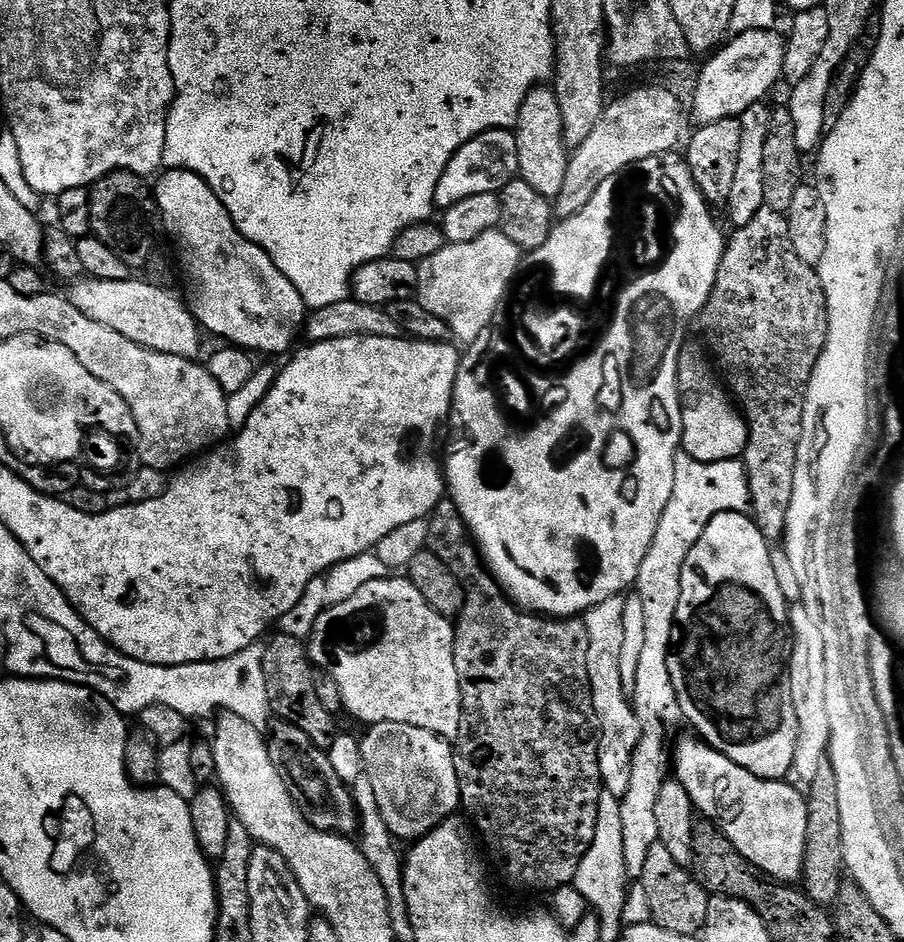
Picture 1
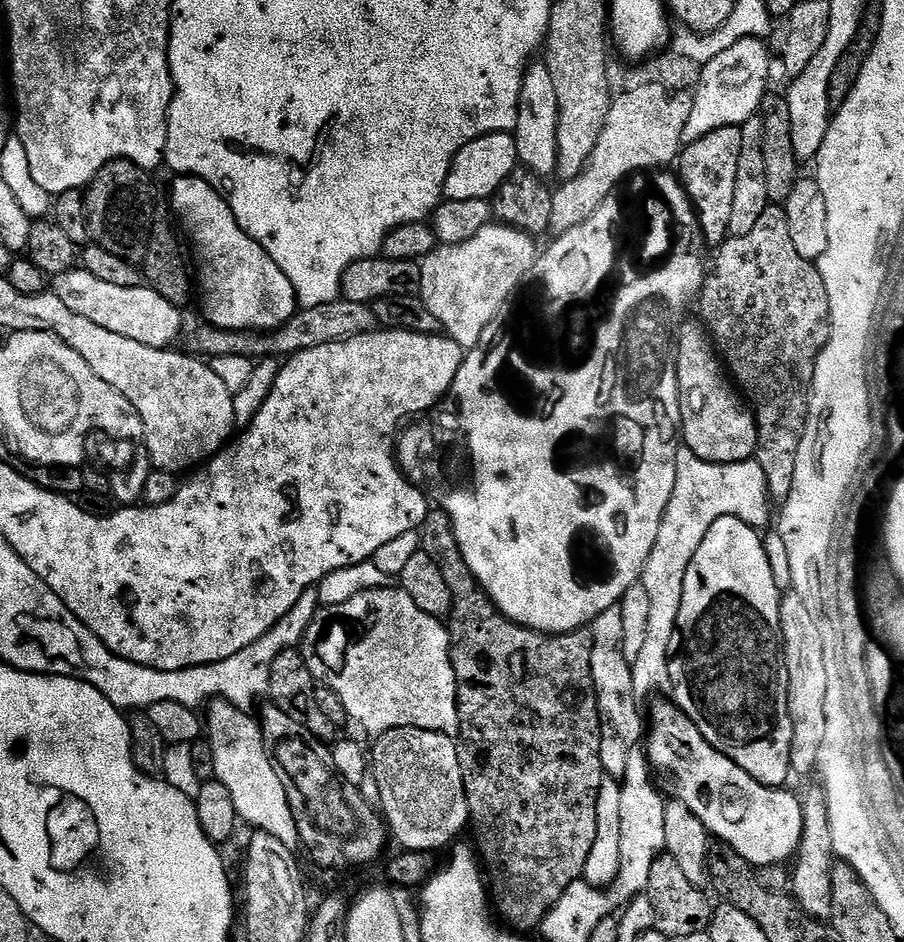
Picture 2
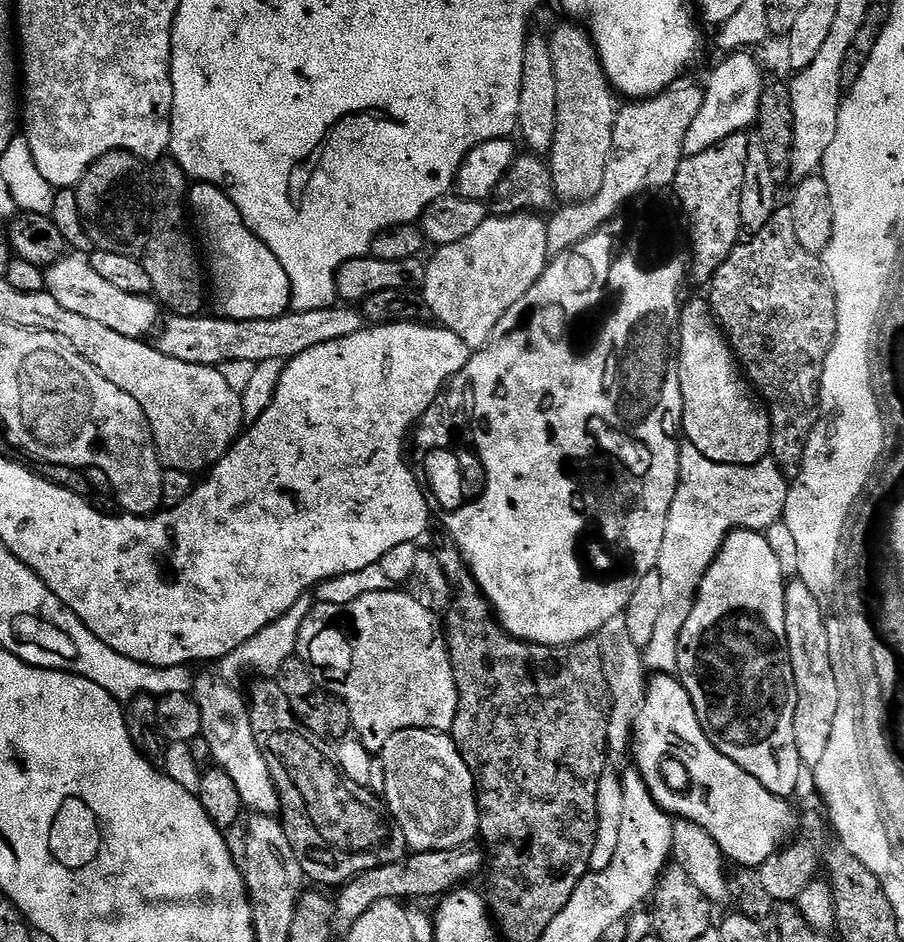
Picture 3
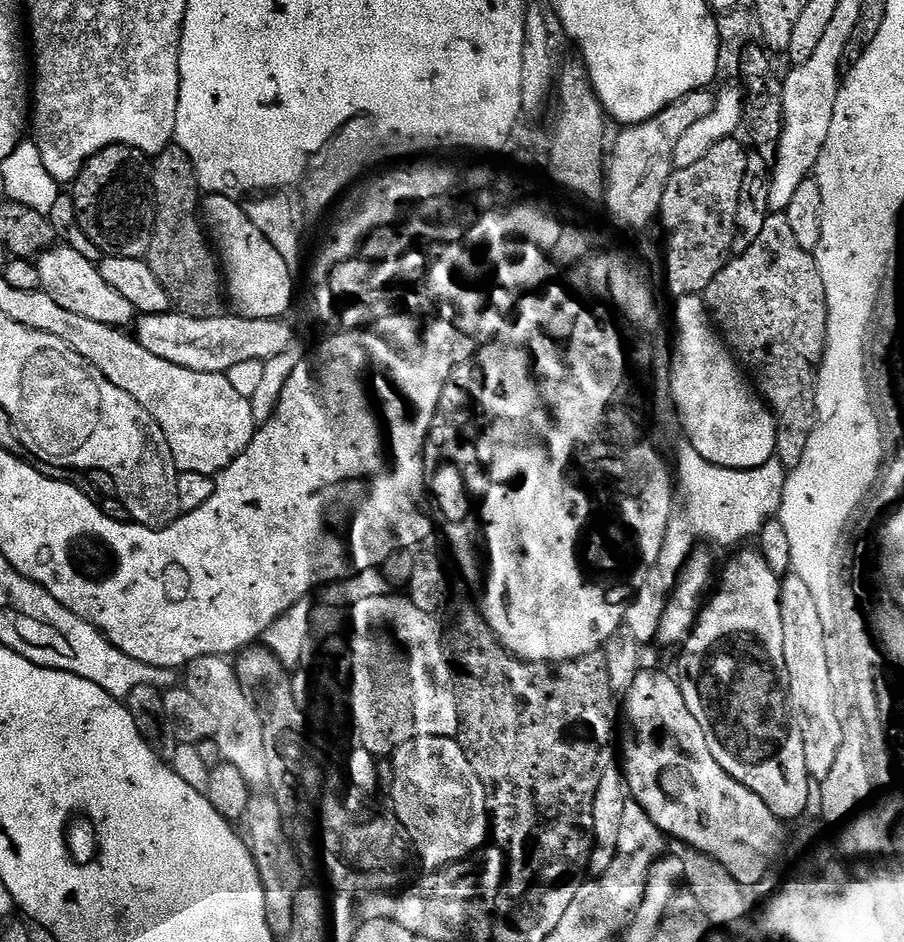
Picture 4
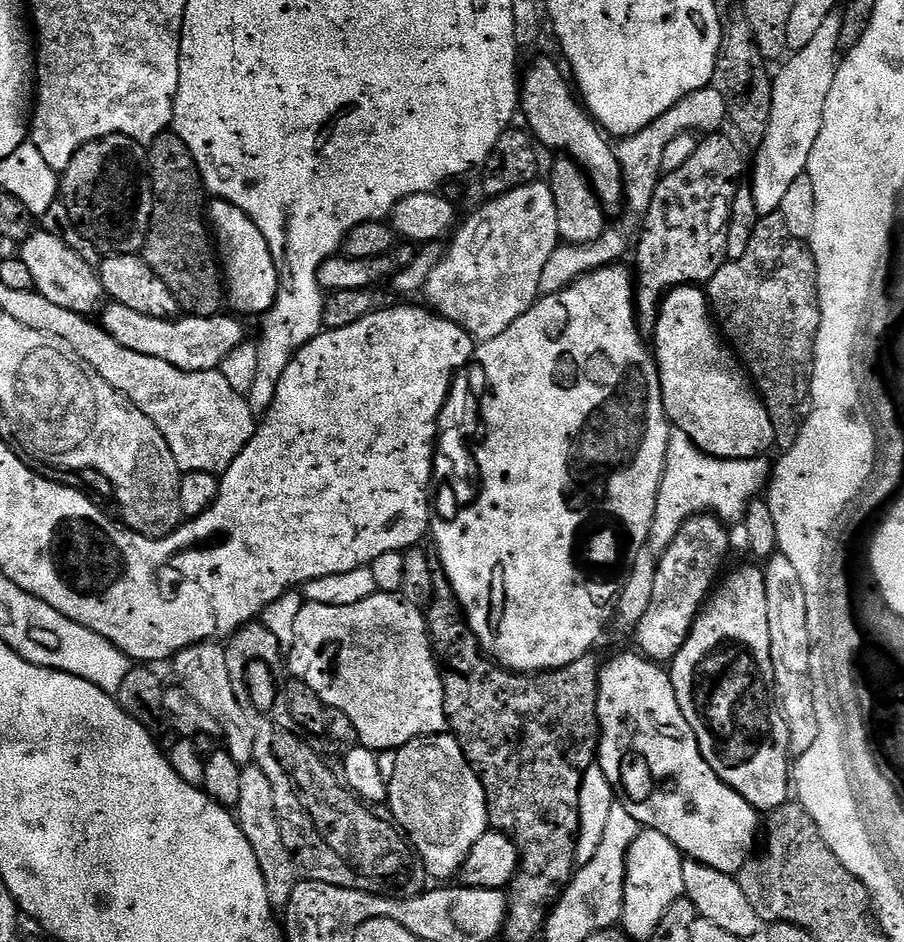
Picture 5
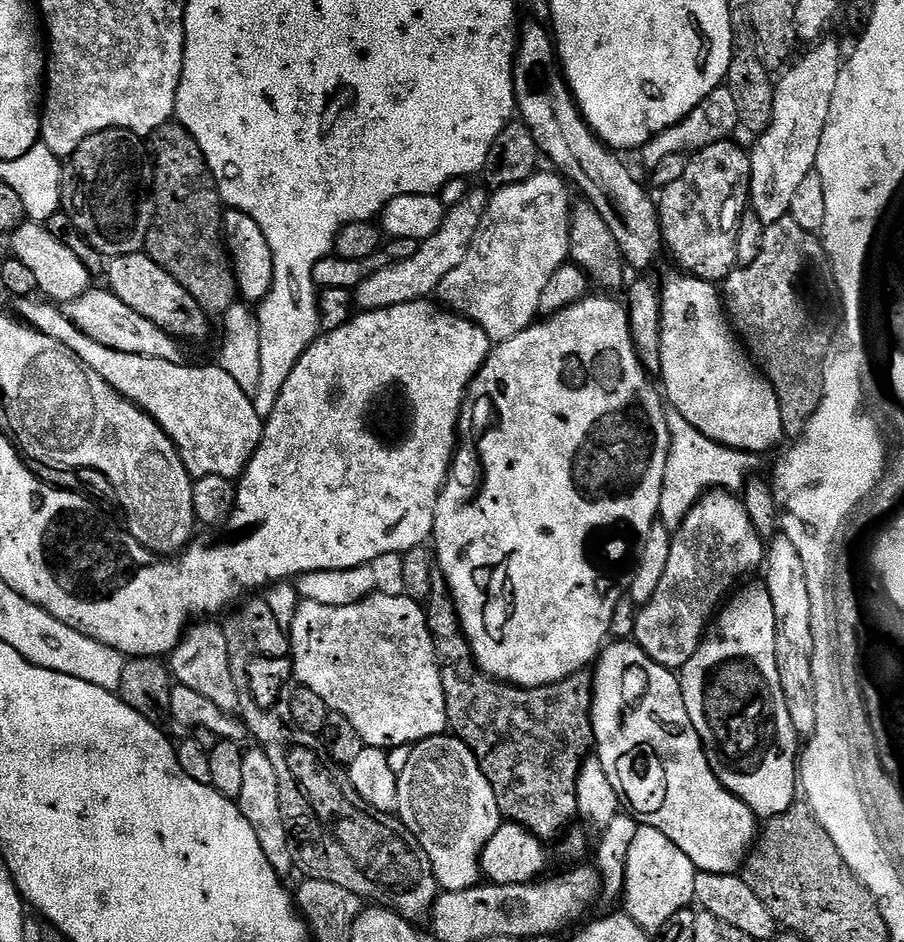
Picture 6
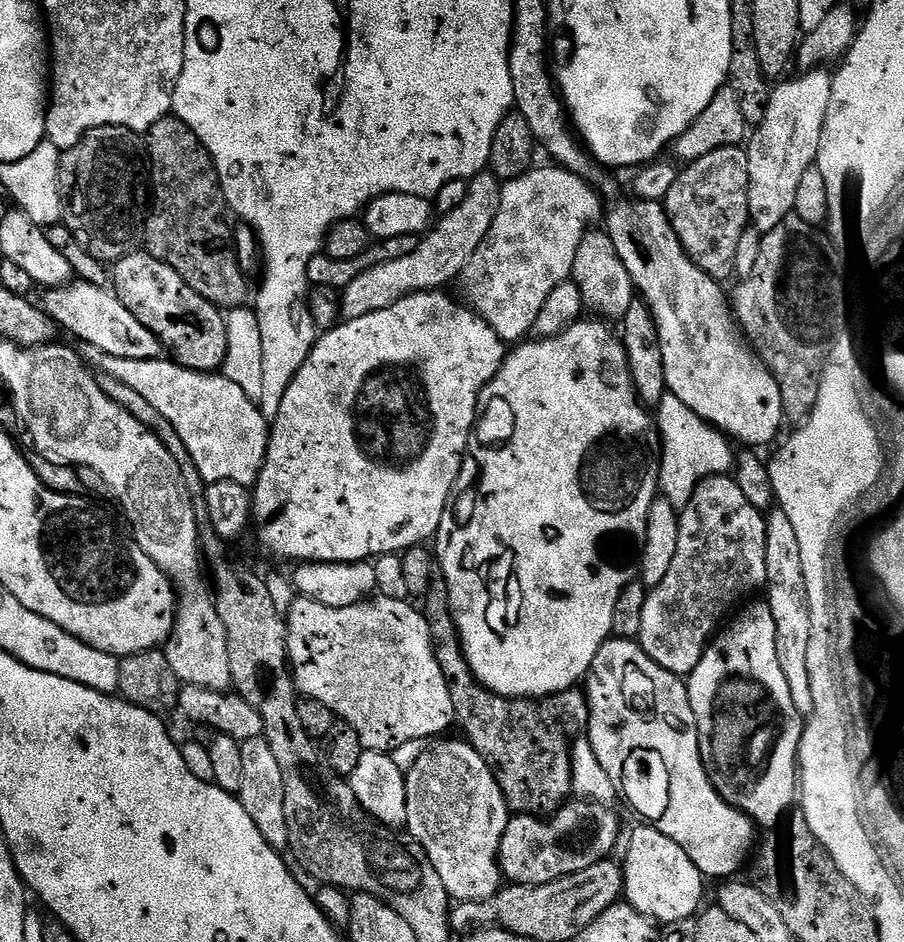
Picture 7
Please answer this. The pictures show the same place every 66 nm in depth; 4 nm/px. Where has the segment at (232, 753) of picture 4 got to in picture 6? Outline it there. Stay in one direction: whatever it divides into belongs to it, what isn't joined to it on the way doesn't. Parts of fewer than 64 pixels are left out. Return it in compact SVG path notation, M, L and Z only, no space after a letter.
M193 623L180 637L176 649L170 653L170 671L177 685L196 690L204 698L210 698L214 706L230 713L235 713L239 709L234 674L230 674L230 654L226 646L226 634L219 623Z

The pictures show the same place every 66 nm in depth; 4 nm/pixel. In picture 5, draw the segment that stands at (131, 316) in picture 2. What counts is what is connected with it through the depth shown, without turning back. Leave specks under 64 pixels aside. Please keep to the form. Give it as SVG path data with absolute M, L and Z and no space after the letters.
M36 230L19 245L19 248L18 259L26 262L30 274L34 277L34 289L42 294L42 298L81 314L92 314L96 307L101 307L100 300L103 301L105 295L97 269L87 264L68 245L67 239L54 232Z

